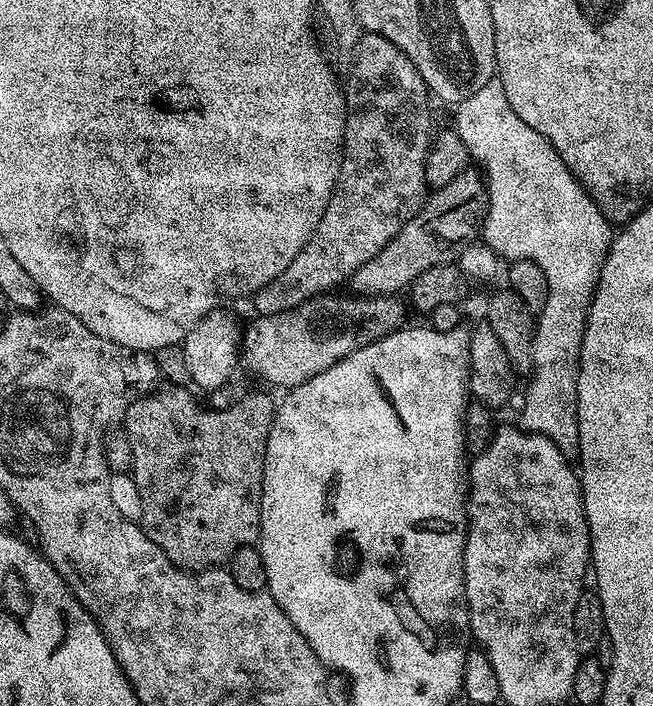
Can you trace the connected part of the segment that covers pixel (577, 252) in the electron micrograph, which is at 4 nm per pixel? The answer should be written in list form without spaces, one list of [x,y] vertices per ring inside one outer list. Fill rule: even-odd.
[[[498,78],[486,82],[478,94],[470,94],[466,102],[455,105],[454,131],[460,135],[469,157],[478,165],[488,190],[488,212],[484,216],[483,243],[492,248],[504,262],[529,260],[546,274],[548,297],[546,306],[538,313],[536,326],[536,361],[530,373],[528,389],[524,392],[524,409],[519,423],[529,432],[537,432],[559,448],[576,450],[580,447],[578,434],[578,370],[588,307],[600,277],[600,268],[612,243],[614,228],[590,194],[576,180],[575,174],[562,162],[558,150],[538,130],[533,130],[510,110],[506,90]]]

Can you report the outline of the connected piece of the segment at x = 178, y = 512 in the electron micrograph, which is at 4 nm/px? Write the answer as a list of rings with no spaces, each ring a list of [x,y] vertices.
[[[164,386],[151,396],[136,400],[128,408],[128,413],[122,417],[123,431],[128,433],[134,446],[134,462],[131,475],[138,482],[138,491],[142,493],[142,518],[138,522],[145,534],[170,558],[178,567],[185,570],[207,570],[224,566],[231,561],[232,555],[240,548],[255,545],[260,538],[260,523],[262,522],[262,482],[264,481],[264,463],[266,462],[266,442],[270,438],[270,426],[276,416],[277,405],[264,392],[244,395],[234,406],[224,412],[214,412],[205,408],[188,393],[184,386]]]

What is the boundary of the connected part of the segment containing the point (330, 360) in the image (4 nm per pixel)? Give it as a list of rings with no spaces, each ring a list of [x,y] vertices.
[[[325,294],[308,300],[299,308],[291,308],[289,312],[273,316],[257,315],[256,321],[242,332],[238,352],[243,367],[245,364],[250,375],[273,384],[279,390],[296,388],[302,382],[314,378],[314,374],[330,370],[334,362],[349,356],[354,350],[373,344],[405,323],[405,305],[400,305],[396,296],[334,297]]]

